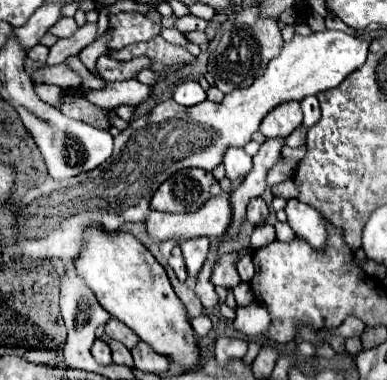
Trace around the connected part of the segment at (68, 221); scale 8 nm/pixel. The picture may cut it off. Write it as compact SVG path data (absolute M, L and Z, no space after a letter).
M323 31L309 37L295 35L281 53L269 61L265 73L247 89L235 89L233 93L225 95L221 103L203 101L193 107L183 107L173 99L163 101L153 107L153 111L145 117L139 117L129 123L125 131L115 137L115 151L109 161L99 165L89 173L81 173L77 177L55 181L47 177L41 187L31 189L19 207L17 213L17 243L21 251L29 257L61 257L67 259L75 255L83 245L83 231L89 225L99 225L101 229L115 233L123 223L139 223L145 221L149 215L149 201L159 185L171 177L171 173L181 171L185 167L201 167L205 171L213 171L225 155L225 149L245 147L251 141L251 135L259 131L263 117L281 103L287 101L301 101L309 95L317 95L319 91L327 91L337 87L349 73L359 69L367 59L369 41L349 41L349 35L343 31Z

